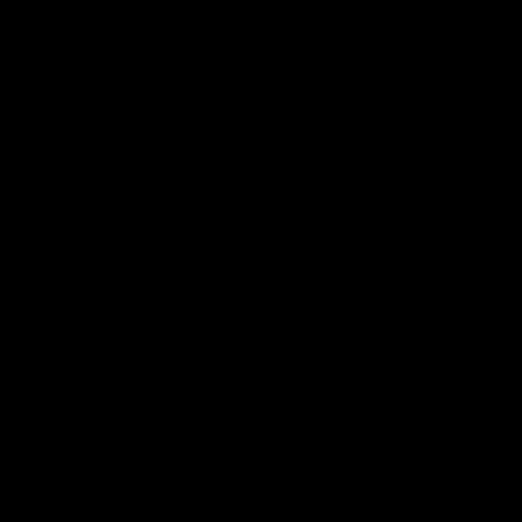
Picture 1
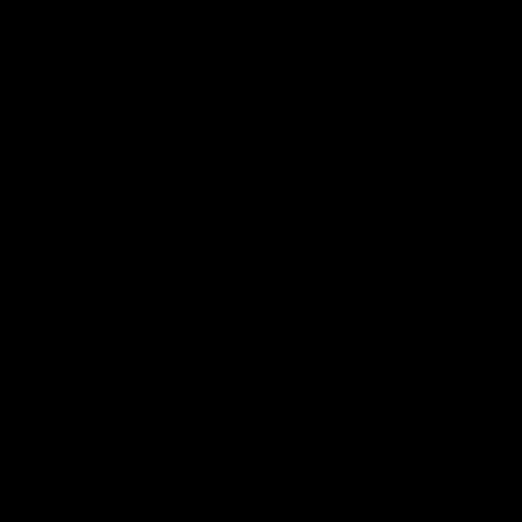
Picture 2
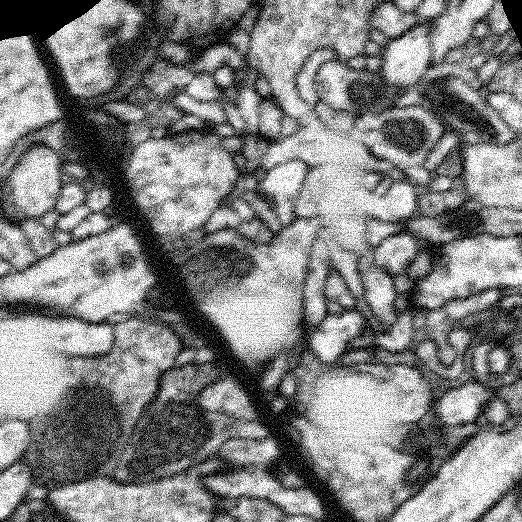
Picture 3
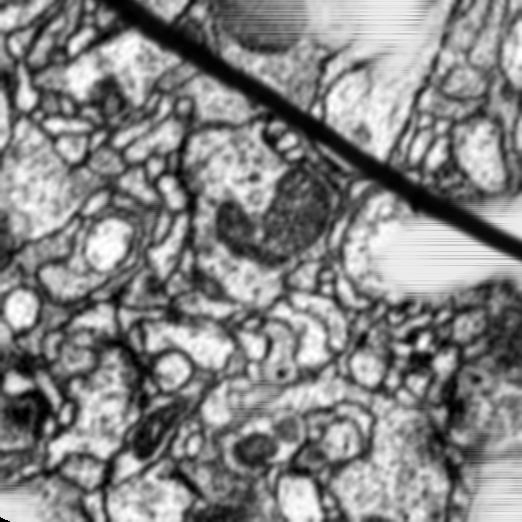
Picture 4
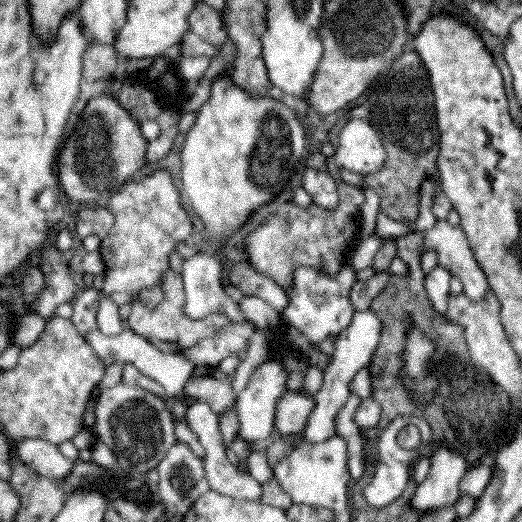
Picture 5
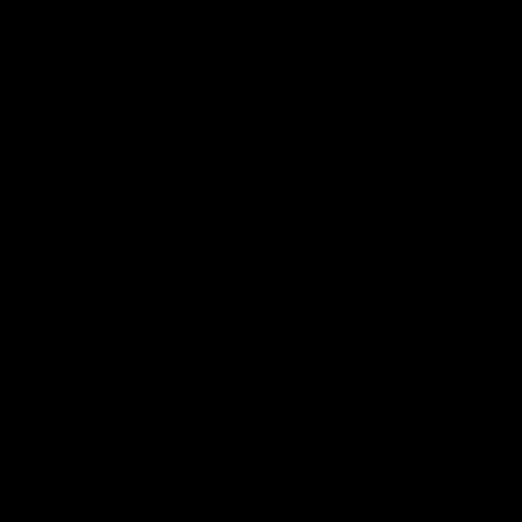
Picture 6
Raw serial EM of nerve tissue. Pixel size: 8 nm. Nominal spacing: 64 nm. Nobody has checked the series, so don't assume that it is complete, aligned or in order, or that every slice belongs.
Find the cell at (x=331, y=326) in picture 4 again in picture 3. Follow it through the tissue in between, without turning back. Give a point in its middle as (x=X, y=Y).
(x=321, y=0)

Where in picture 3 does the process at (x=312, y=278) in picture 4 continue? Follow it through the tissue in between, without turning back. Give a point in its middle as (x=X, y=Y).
(x=254, y=228)

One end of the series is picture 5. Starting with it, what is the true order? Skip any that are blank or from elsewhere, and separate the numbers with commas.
5, 3, 4

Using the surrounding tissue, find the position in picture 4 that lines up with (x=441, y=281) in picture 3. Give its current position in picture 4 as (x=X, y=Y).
(x=119, y=388)

